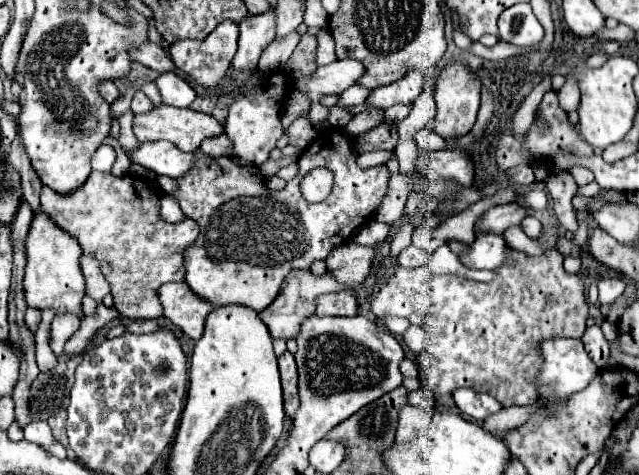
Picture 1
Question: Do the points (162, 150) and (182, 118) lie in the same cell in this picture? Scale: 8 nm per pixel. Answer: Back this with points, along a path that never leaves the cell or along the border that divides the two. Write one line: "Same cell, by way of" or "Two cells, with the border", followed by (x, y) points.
Two cells, with the border (140, 143), (153, 141), (157, 142), (165, 140), (173, 143), (173, 145), (181, 149), (181, 151), (193, 152)

